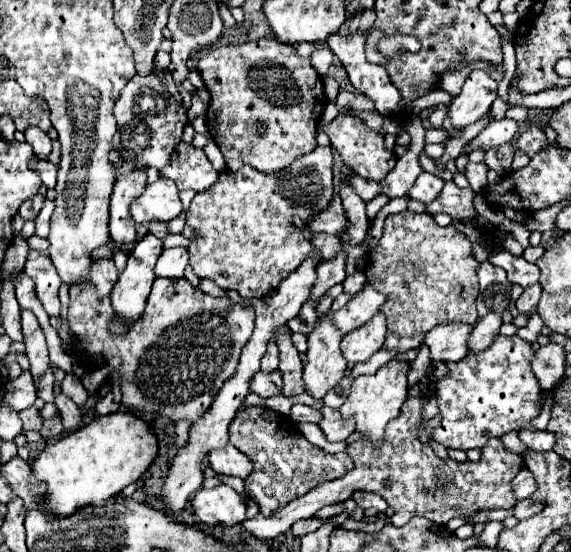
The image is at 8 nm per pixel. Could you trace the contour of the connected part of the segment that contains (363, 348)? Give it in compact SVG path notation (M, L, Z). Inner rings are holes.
M377 313L357 331L351 331L341 341L341 353L349 363L367 361L373 353L383 347L385 341L385 315Z

